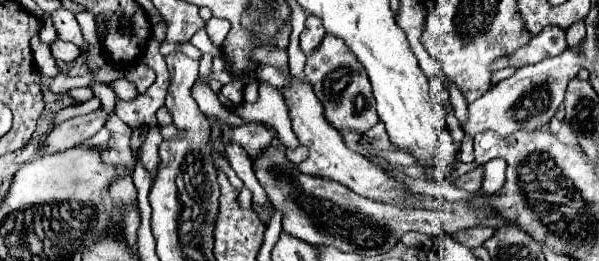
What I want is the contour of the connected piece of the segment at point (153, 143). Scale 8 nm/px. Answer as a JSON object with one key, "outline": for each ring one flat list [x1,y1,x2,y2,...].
{"outline":[[158,126,149,128,148,138,140,150,140,162,144,164,144,168,154,176,156,174,156,166,158,166,158,146,163,138,160,134]]}

